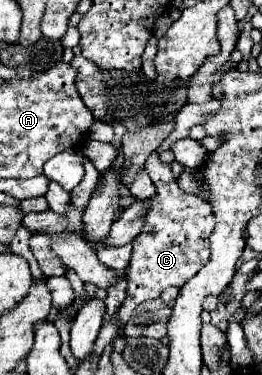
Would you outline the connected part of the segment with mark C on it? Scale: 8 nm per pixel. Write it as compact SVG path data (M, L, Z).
M152 153L148 157L146 169L156 185L156 195L150 197L150 211L146 215L146 225L132 243L134 249L128 265L126 299L118 309L122 325L126 325L136 305L148 299L158 299L162 291L168 287L182 287L210 261L208 235L214 229L212 207L206 201L198 199L196 195L182 191L170 171L170 165L162 165L158 153Z

